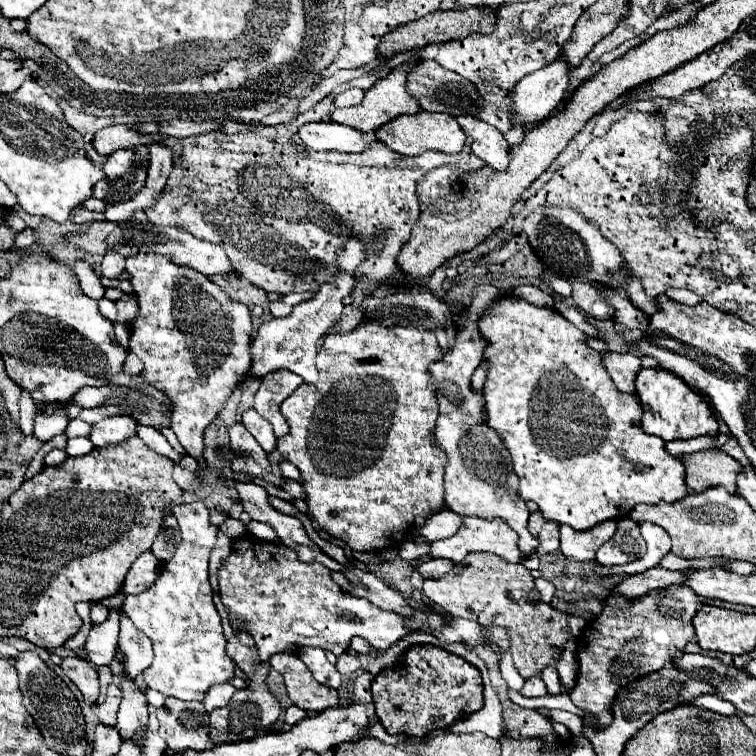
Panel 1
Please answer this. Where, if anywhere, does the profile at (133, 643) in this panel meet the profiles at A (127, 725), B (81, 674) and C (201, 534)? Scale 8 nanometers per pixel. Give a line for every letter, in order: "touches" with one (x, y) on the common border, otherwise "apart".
A: touches (128, 673)
B: apart
C: touches (144, 634)

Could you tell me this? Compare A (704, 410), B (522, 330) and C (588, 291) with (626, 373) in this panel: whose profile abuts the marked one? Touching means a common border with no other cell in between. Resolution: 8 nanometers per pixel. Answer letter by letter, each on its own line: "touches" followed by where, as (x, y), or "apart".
A: touches (635, 379)
B: touches (611, 377)
C: apart

